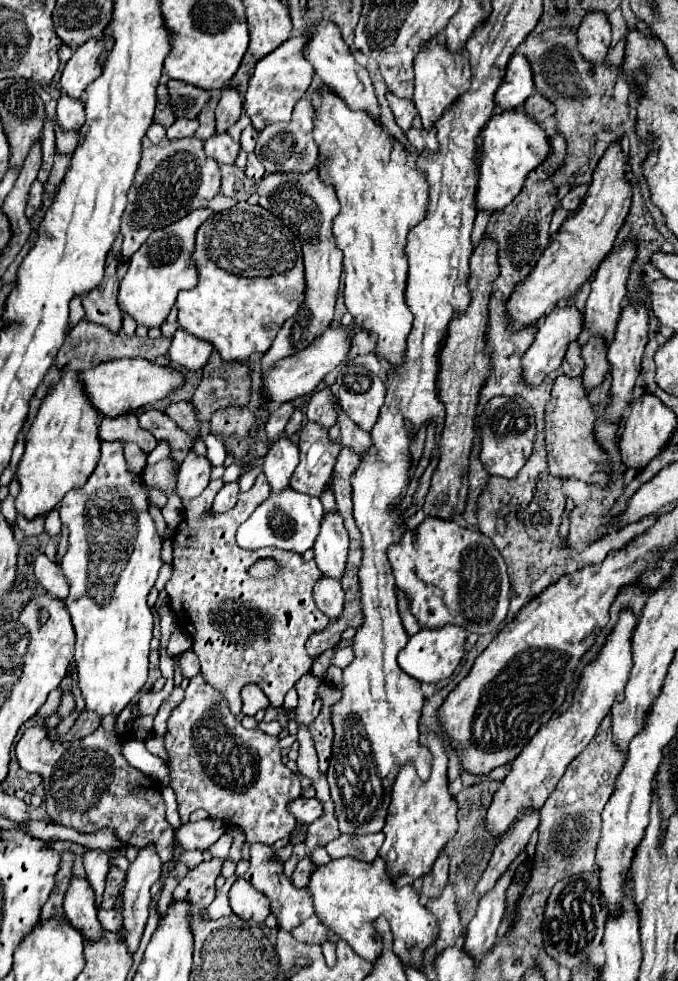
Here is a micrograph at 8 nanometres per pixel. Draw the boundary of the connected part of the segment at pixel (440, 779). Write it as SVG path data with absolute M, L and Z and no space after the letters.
M420 725L419 728L420 744L426 746L432 754L430 780L422 782L414 766L406 764L406 768L402 768L402 772L398 774L398 780L394 782L392 802L388 808L386 824L382 828L386 840L380 848L380 856L386 860L386 866L390 866L390 878L398 888L410 886L416 880L430 874L434 860L440 856L442 848L452 840L458 828L456 824L458 806L456 806L456 800L448 792L448 778L446 778L448 756L444 752L442 740L426 726Z

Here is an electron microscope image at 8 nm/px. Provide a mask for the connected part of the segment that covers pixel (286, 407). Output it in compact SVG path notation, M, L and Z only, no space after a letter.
M284 402L282 406L278 406L270 414L270 420L266 424L266 434L270 434L270 442L274 442L284 432L284 426L286 426L286 422L288 422L288 418L290 418L292 412L294 412L292 402Z

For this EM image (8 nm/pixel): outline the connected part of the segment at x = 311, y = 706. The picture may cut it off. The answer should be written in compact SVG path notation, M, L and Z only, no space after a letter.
M303 676L295 684L298 693L298 706L296 706L296 720L298 722L310 724L318 716L322 702L318 700L316 690L322 682L323 680L317 679L315 676Z

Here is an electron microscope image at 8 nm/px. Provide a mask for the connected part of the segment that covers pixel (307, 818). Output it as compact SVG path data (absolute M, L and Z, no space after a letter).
M298 798L288 804L288 812L302 824L312 824L322 814L322 804L318 798Z

